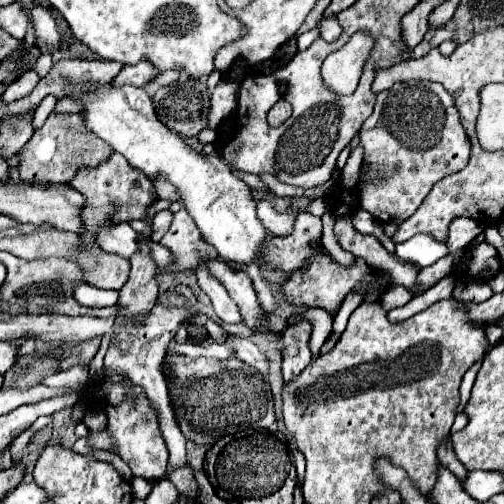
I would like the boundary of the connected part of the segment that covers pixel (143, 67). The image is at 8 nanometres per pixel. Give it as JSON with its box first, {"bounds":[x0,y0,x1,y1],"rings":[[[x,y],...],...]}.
{"bounds":[112,62,158,86],"rings":[[[138,62],[134,66],[124,66],[122,72],[112,80],[112,84],[134,84],[134,86],[146,86],[158,70],[150,62]]]}

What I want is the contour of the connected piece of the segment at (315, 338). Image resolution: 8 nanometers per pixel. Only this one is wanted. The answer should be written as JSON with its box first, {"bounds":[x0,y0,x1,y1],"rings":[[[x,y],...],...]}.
{"bounds":[287,308,332,354],"rings":[[[312,308],[300,316],[292,316],[287,319],[288,322],[299,322],[300,320],[310,320],[314,322],[314,328],[312,328],[312,336],[310,336],[310,350],[314,354],[320,352],[320,348],[324,346],[324,342],[330,338],[332,334],[332,316],[322,310],[322,308]]]}

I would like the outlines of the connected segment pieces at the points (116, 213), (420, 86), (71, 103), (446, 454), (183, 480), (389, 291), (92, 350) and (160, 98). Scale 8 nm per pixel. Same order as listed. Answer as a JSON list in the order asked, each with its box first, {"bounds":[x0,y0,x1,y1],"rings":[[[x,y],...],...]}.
[{"bounds":[68,152,156,228],"rings":[[[116,152],[94,168],[78,168],[78,174],[68,184],[86,198],[86,208],[82,208],[82,216],[86,216],[86,228],[98,228],[98,224],[106,224],[106,228],[112,228],[120,222],[146,220],[148,208],[156,200],[154,184]]]},{"bounds":[358,80,470,224],"rings":[[[424,80],[398,82],[392,88],[380,92],[374,112],[364,120],[358,136],[360,146],[364,148],[364,164],[368,168],[360,188],[360,206],[382,222],[392,220],[400,224],[410,218],[432,186],[442,176],[462,170],[470,158],[470,140],[464,126],[460,124],[452,96],[446,94],[442,84],[430,84]]]},{"bounds":[53,97,82,113],"rings":[[[67,97],[56,103],[53,112],[55,113],[80,113],[82,102]]]},{"bounds":[438,437,468,482],"rings":[[[446,437],[442,441],[442,444],[440,444],[440,448],[438,448],[438,460],[440,460],[440,464],[442,464],[444,468],[448,468],[448,470],[450,470],[450,472],[460,480],[460,482],[466,480],[468,470],[466,470],[466,468],[460,464],[460,460],[456,458],[449,437]]]},{"bounds":[170,462,198,498],"rings":[[[184,462],[184,466],[178,466],[170,476],[170,481],[177,487],[180,494],[186,497],[196,498],[198,485],[194,478],[190,462]]]},{"bounds":[380,284,412,312],"rings":[[[390,284],[390,286],[386,288],[386,292],[382,292],[382,296],[380,296],[380,304],[382,304],[382,308],[388,312],[388,310],[392,310],[392,308],[404,306],[410,298],[412,298],[412,292],[410,292],[410,290],[406,290],[406,288],[400,286],[400,284]]]},{"bounds":[60,338,101,370],"rings":[[[94,338],[74,346],[74,350],[70,354],[66,354],[66,358],[60,362],[60,370],[68,370],[68,368],[72,368],[76,364],[88,364],[98,352],[100,345],[101,340]]]},{"bounds":[152,78,210,136],"rings":[[[204,78],[160,86],[152,102],[160,122],[180,136],[198,136],[208,126],[210,92]]]}]

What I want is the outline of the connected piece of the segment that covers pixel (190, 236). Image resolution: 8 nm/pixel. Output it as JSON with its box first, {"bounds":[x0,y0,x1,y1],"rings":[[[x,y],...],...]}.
{"bounds":[160,208,218,268],"rings":[[[184,208],[174,214],[172,226],[166,232],[166,236],[160,240],[160,244],[164,244],[166,248],[170,248],[174,252],[174,258],[182,268],[192,268],[203,258],[213,260],[218,258],[218,252],[214,248],[210,248],[206,242],[202,242],[200,230],[190,220],[190,216]]]}

